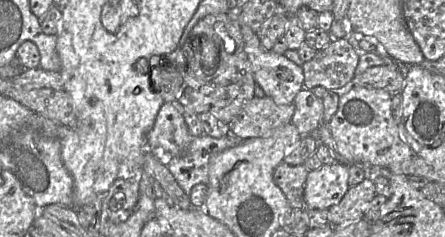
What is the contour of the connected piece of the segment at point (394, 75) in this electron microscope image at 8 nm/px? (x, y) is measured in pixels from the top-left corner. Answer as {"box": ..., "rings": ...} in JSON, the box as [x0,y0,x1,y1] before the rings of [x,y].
{"box":[352,64,405,94],"rings":[[[393,64],[374,66],[368,68],[360,75],[355,75],[352,80],[354,86],[364,86],[385,89],[393,94],[402,93],[405,84],[405,75],[402,68]]]}

